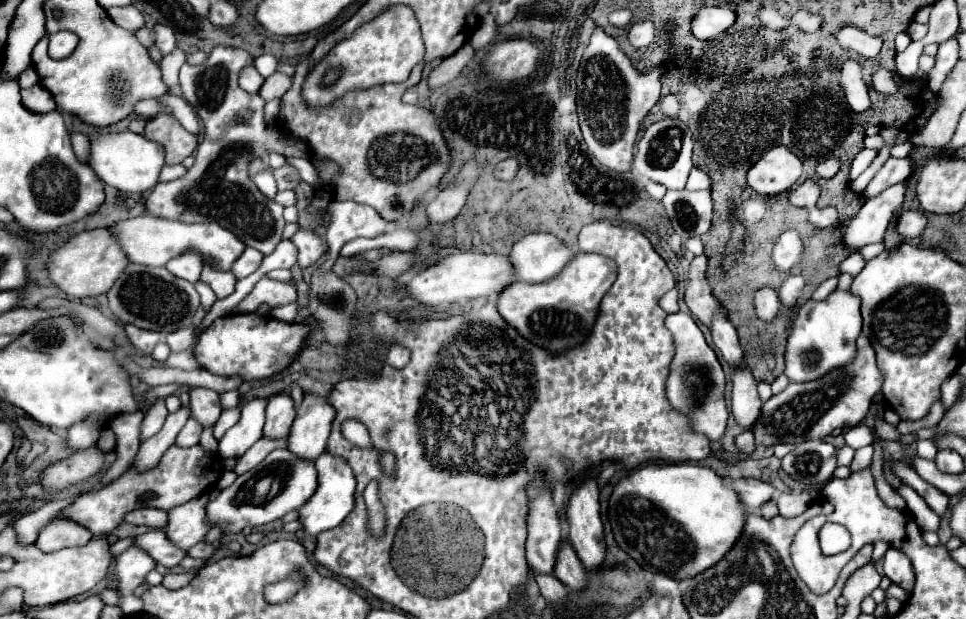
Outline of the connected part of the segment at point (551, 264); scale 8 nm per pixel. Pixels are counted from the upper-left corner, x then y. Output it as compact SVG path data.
M529 233L509 253L515 279L525 283L541 283L555 277L571 257L573 251L551 233Z

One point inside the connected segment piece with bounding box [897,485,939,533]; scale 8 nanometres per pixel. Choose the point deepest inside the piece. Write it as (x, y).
(927, 520)

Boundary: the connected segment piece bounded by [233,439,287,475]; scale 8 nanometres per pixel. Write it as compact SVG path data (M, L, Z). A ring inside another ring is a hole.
M259 439L243 457L239 457L237 459L237 463L235 463L235 467L233 467L233 473L237 473L237 475L243 475L243 473L247 473L249 469L253 469L255 465L259 465L265 457L267 457L267 453L271 453L273 449L277 449L277 447L287 447L287 439L281 439L281 441L269 441L269 439Z

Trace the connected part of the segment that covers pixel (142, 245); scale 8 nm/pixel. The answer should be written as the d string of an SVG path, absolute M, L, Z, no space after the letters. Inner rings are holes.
M141 215L135 219L123 219L113 223L111 233L115 233L115 241L119 241L119 247L123 249L125 257L131 263L143 263L143 265L153 265L161 267L165 265L171 257L177 257L179 253L187 249L195 249L207 263L229 271L233 261L243 253L245 245L235 237L235 233L219 227L217 223L195 223L187 225L181 221L169 221L169 219L159 219L151 215Z

